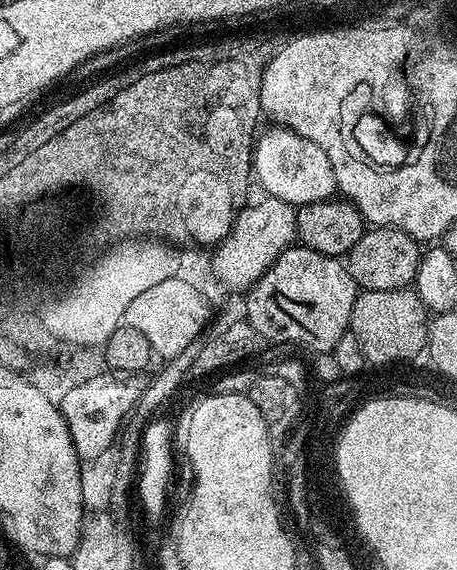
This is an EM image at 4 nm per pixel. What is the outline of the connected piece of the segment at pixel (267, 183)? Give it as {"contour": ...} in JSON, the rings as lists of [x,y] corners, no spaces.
{"contour":[[[273,125],[256,138],[251,163],[257,182],[266,190],[265,193],[273,198],[281,200],[288,206],[300,207],[303,205],[316,205],[330,200],[338,190],[335,173],[331,168],[331,161],[327,153],[317,143],[309,139],[303,139],[298,133],[291,132],[285,126]]]}

